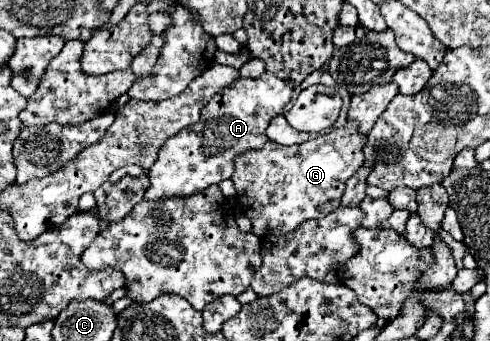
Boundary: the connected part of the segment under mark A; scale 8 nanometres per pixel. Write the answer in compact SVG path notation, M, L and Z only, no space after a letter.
M265 73L259 79L237 79L221 93L213 95L201 111L201 119L177 135L169 137L161 147L157 161L149 171L149 189L145 201L161 201L167 197L191 197L201 193L213 183L229 179L233 175L233 157L239 153L261 149L269 139L265 129L273 117L283 113L293 89L273 73Z

